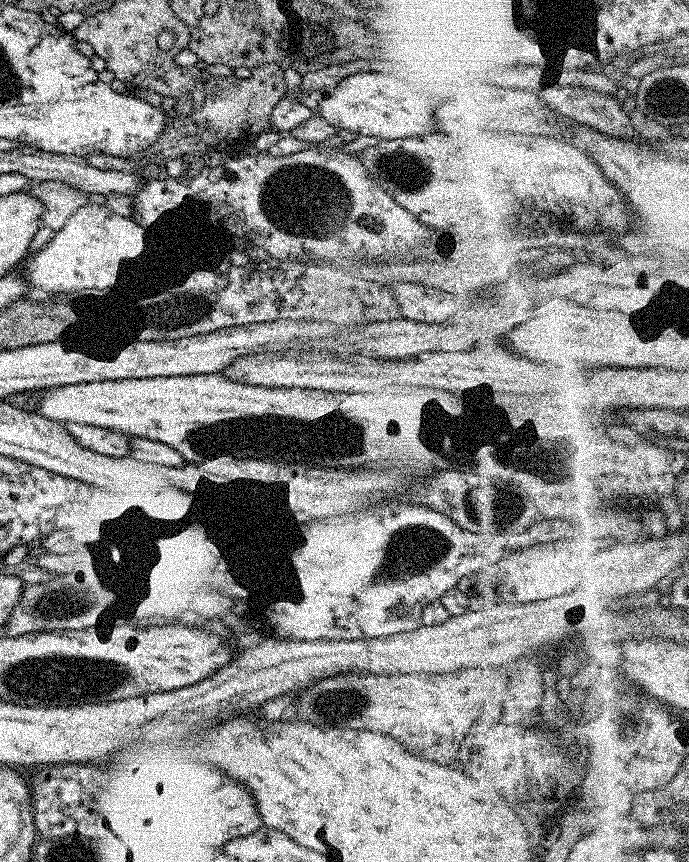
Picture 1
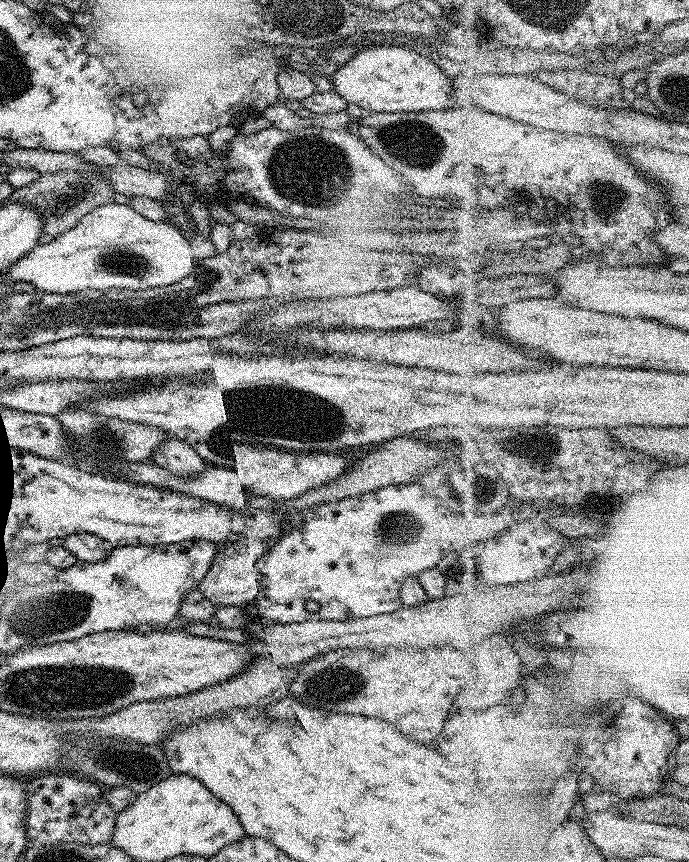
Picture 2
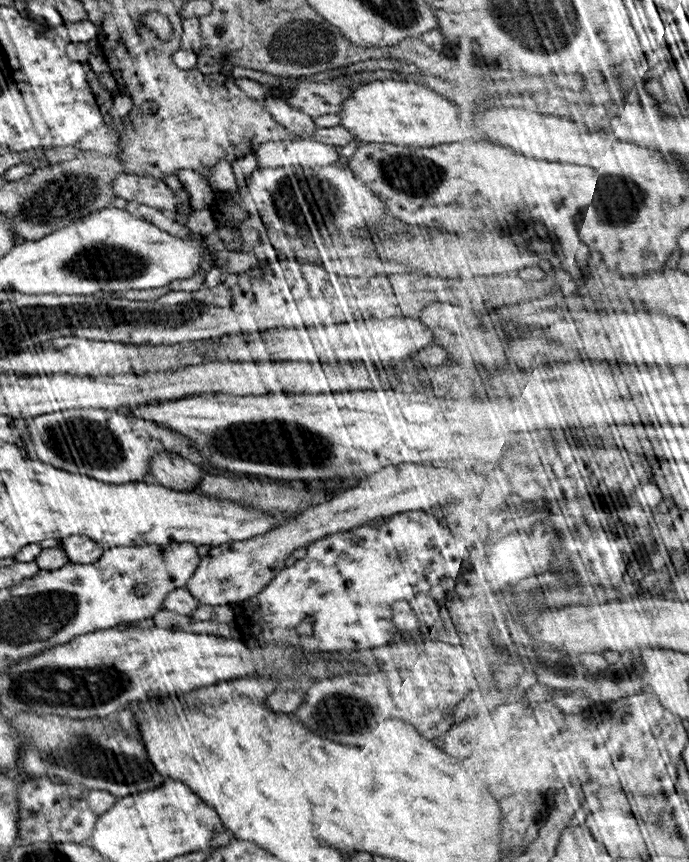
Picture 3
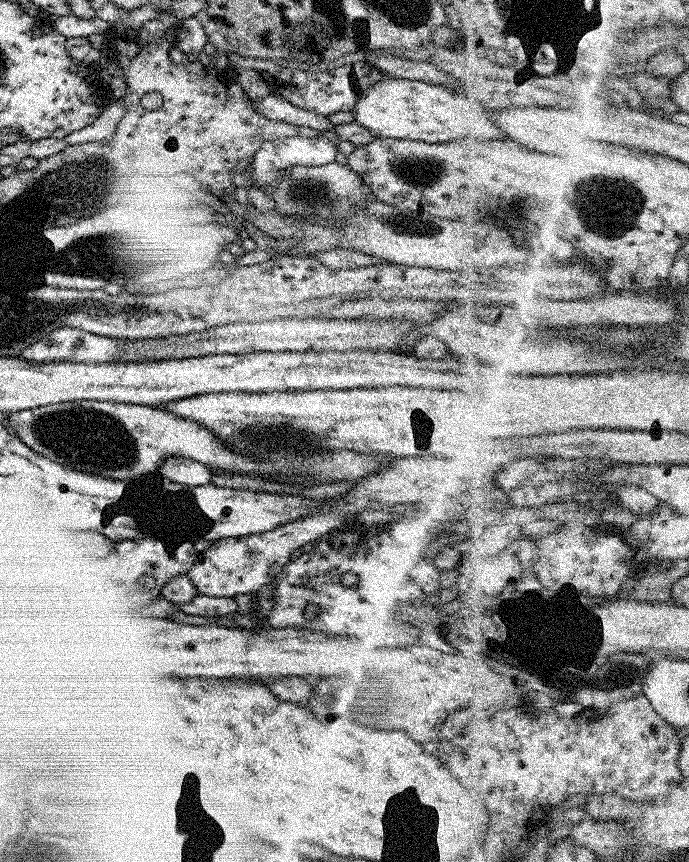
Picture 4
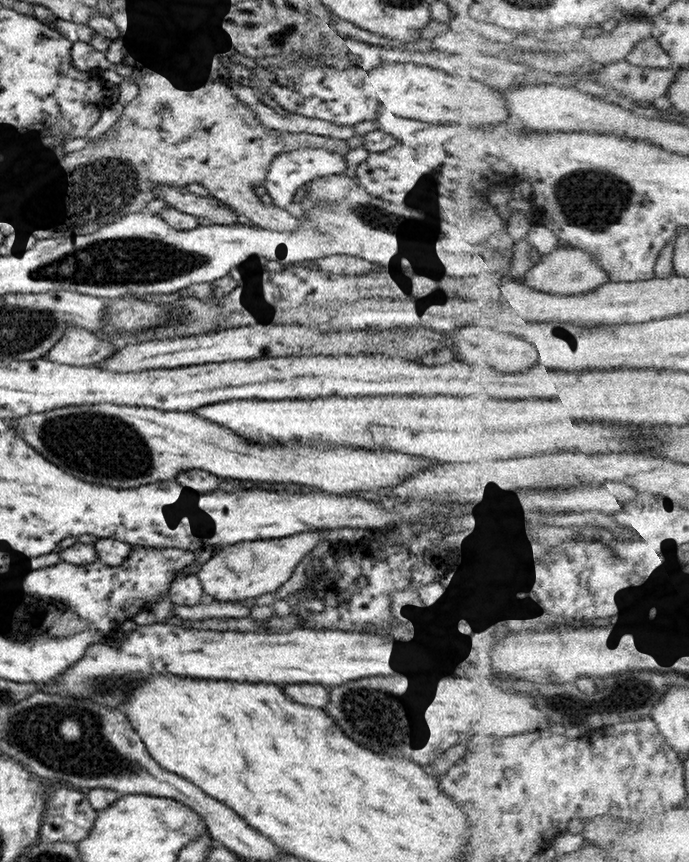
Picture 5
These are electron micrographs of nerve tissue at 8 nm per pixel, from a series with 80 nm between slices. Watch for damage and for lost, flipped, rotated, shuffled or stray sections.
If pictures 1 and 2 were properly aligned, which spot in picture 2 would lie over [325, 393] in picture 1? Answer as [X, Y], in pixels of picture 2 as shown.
[331, 363]

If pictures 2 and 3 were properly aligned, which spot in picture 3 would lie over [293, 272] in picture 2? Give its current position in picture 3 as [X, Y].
[291, 301]

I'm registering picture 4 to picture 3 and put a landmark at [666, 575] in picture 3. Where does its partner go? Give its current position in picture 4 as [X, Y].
[662, 581]

